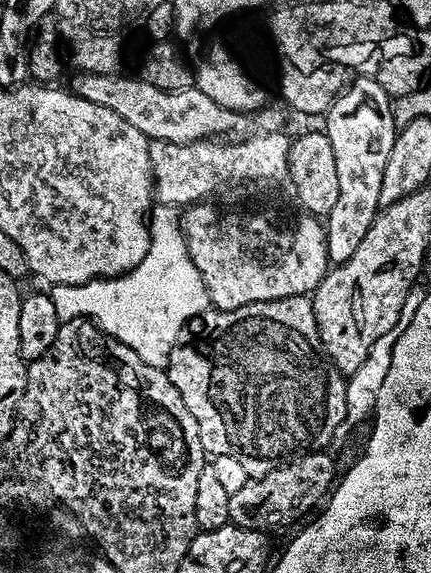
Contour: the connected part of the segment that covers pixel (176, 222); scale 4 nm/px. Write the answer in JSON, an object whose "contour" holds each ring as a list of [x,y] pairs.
{"contour":[[[158,204],[148,217],[150,225],[150,249],[144,254],[144,262],[122,276],[111,276],[90,280],[87,284],[55,284],[49,289],[48,295],[56,302],[56,314],[61,320],[85,318],[93,320],[102,331],[115,336],[124,342],[148,366],[165,369],[170,360],[170,351],[178,341],[185,327],[194,316],[201,316],[210,304],[210,295],[206,293],[206,283],[190,257],[186,245],[186,234],[182,230],[180,212],[177,207],[169,204]]]}

